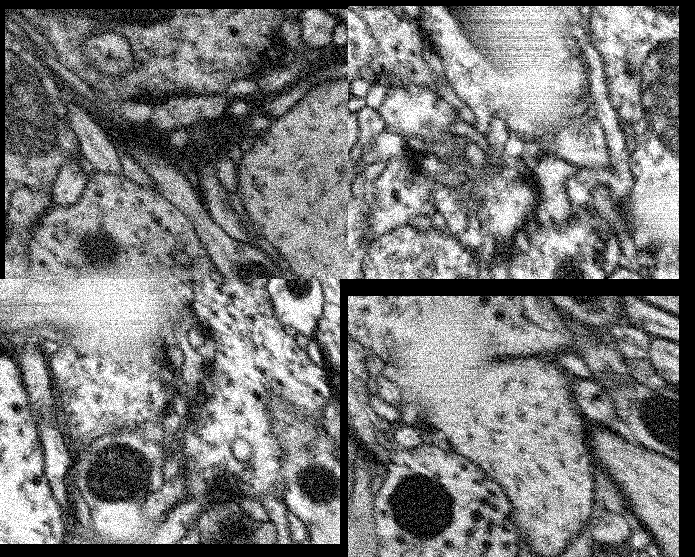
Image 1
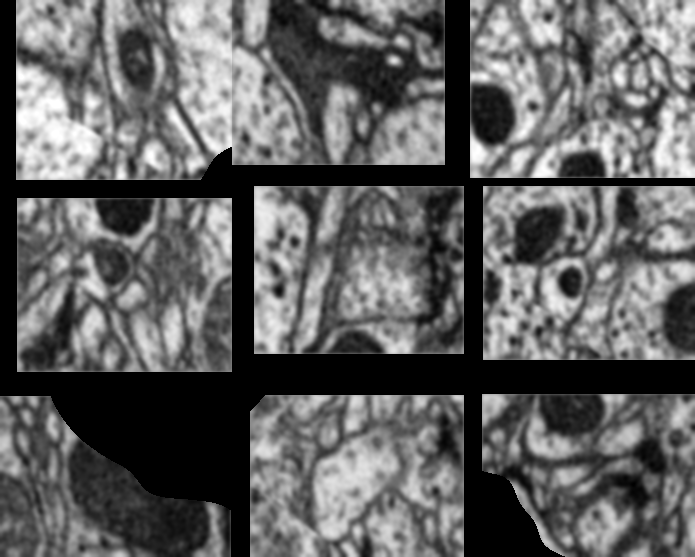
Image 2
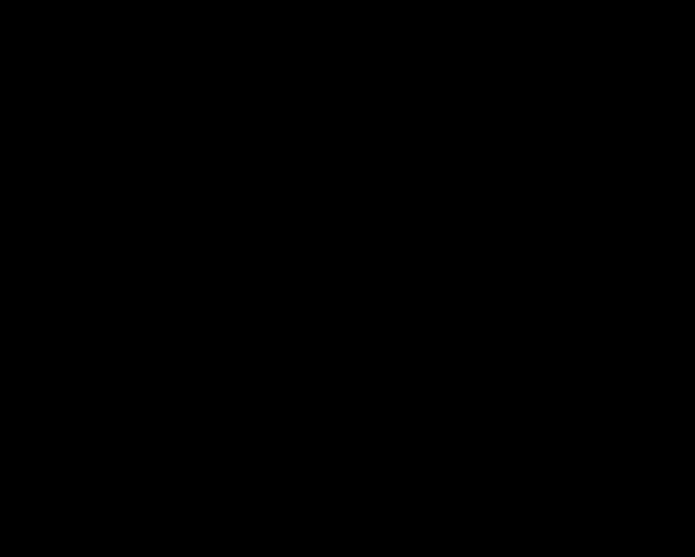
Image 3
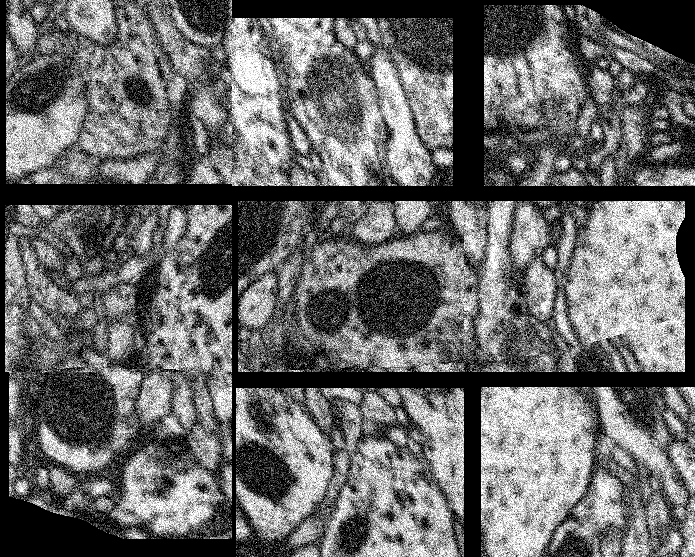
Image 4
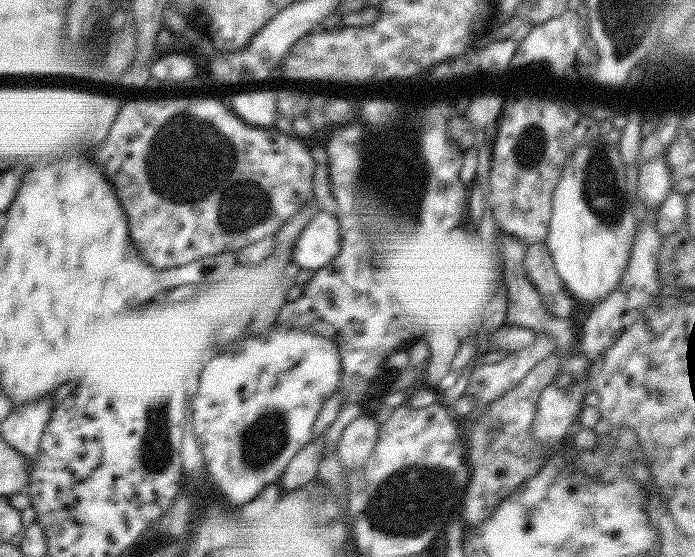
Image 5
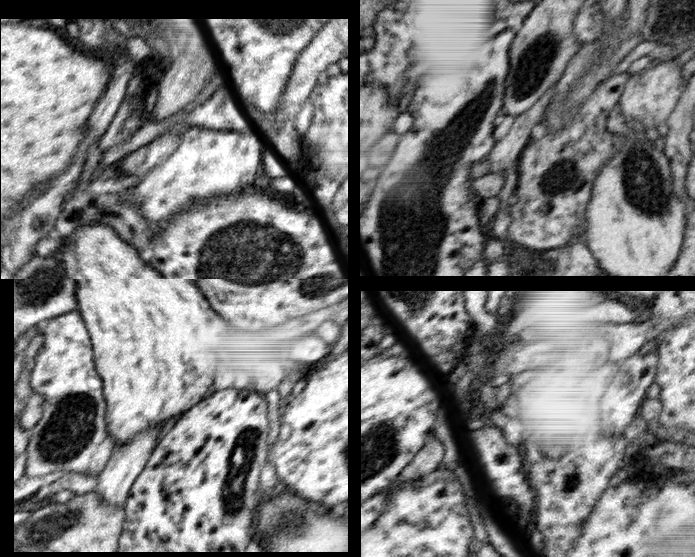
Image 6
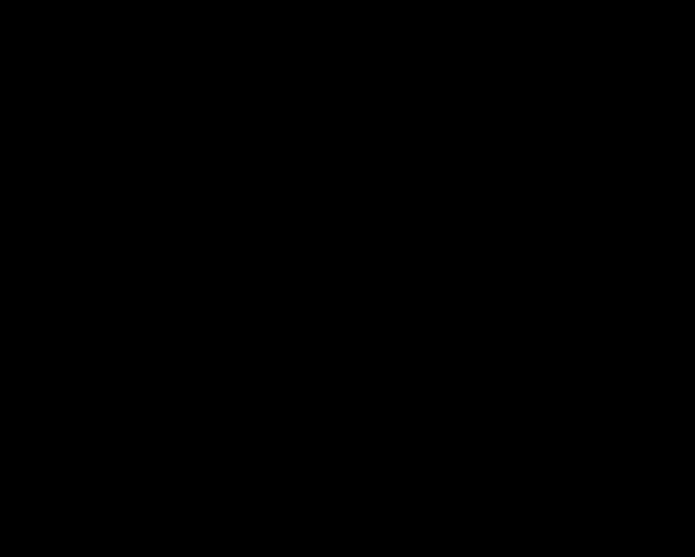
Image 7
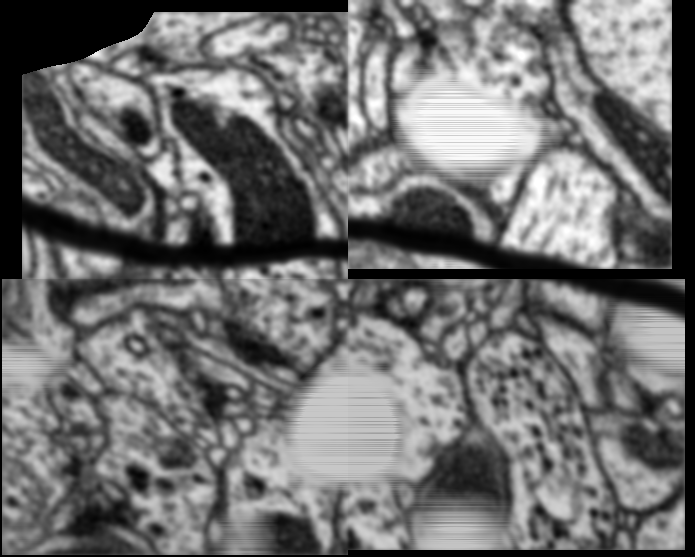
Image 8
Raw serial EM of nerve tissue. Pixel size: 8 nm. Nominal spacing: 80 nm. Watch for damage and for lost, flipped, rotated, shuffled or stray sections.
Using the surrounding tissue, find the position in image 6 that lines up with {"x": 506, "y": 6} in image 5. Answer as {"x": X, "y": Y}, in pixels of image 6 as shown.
{"x": 497, "y": 0}

